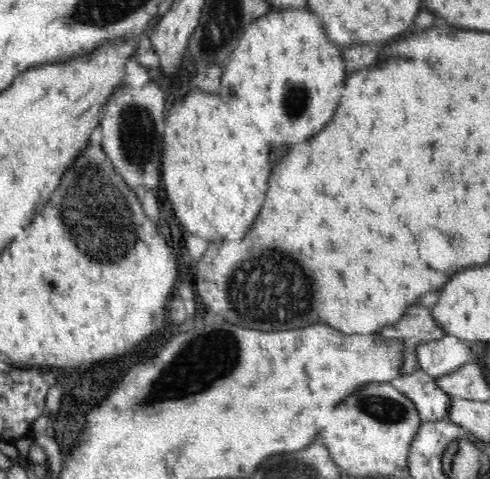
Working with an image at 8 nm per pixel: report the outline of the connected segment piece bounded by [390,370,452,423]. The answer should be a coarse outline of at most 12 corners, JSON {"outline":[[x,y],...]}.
{"outline":[[416,370],[390,385],[414,403],[421,422],[448,415],[452,398]]}

